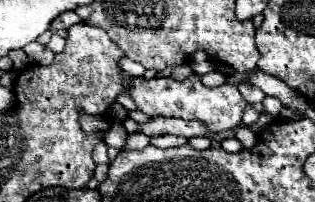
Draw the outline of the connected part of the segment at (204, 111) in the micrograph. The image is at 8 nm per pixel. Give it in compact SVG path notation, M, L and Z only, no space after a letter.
M192 74L182 82L176 82L172 78L152 78L152 80L132 78L128 94L138 104L138 108L148 116L176 116L182 120L202 120L210 126L212 132L222 132L240 124L242 112L246 108L246 100L242 100L242 94L234 84L206 88L200 82L198 74Z

